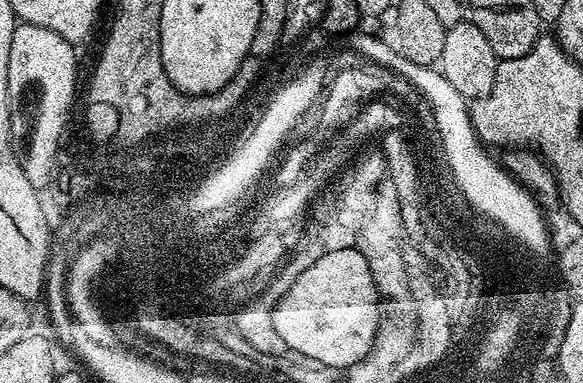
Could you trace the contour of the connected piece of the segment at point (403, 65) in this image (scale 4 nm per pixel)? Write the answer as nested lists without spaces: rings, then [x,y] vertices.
[[[360,32],[349,33],[346,37],[350,41],[355,41],[359,50],[363,50],[361,56],[399,74],[426,98],[428,105],[431,106],[434,129],[437,131],[438,138],[446,141],[452,165],[455,166],[459,181],[470,195],[471,201],[482,207],[488,214],[506,223],[510,230],[515,231],[519,238],[527,242],[528,246],[535,246],[535,250],[543,250],[543,246],[553,246],[552,236],[547,235],[547,222],[543,219],[544,211],[540,203],[520,182],[516,182],[496,159],[494,162],[486,154],[488,151],[475,137],[468,99],[463,98],[461,92],[457,92],[457,88],[449,84],[449,80],[445,80],[443,71],[435,66],[422,66],[405,60],[405,56],[401,56],[401,52],[393,49],[390,41],[382,37]]]

